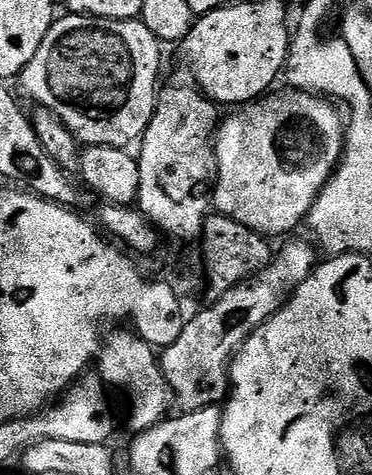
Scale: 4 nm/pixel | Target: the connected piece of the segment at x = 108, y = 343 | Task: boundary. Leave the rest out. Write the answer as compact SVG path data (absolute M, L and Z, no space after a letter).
M133 331L128 333L106 334L101 348L97 353L97 369L99 365L99 377L108 390L116 389L127 400L131 408L131 425L135 433L143 433L146 429L152 429L155 425L168 420L172 412L173 392L163 374L160 365L160 354L156 352L150 341L144 341Z

